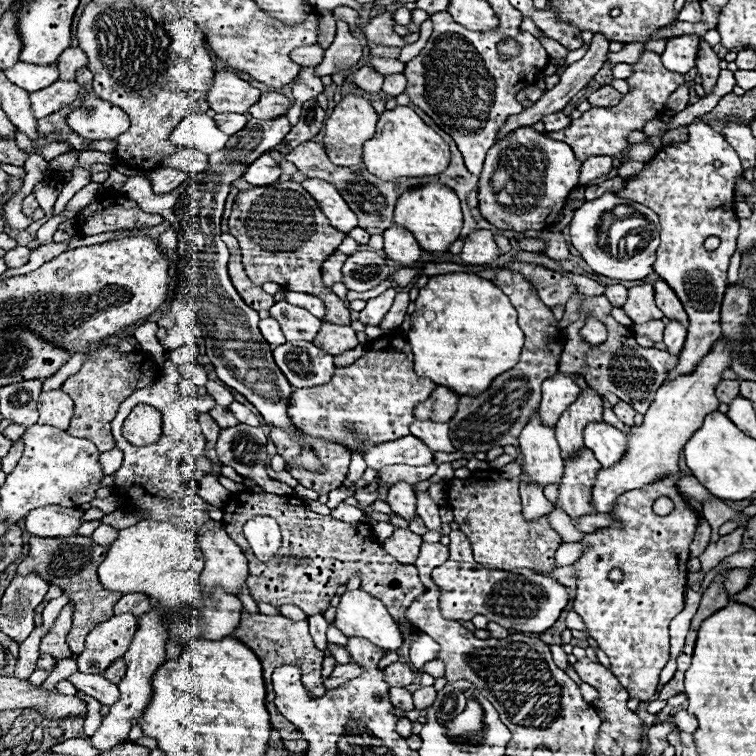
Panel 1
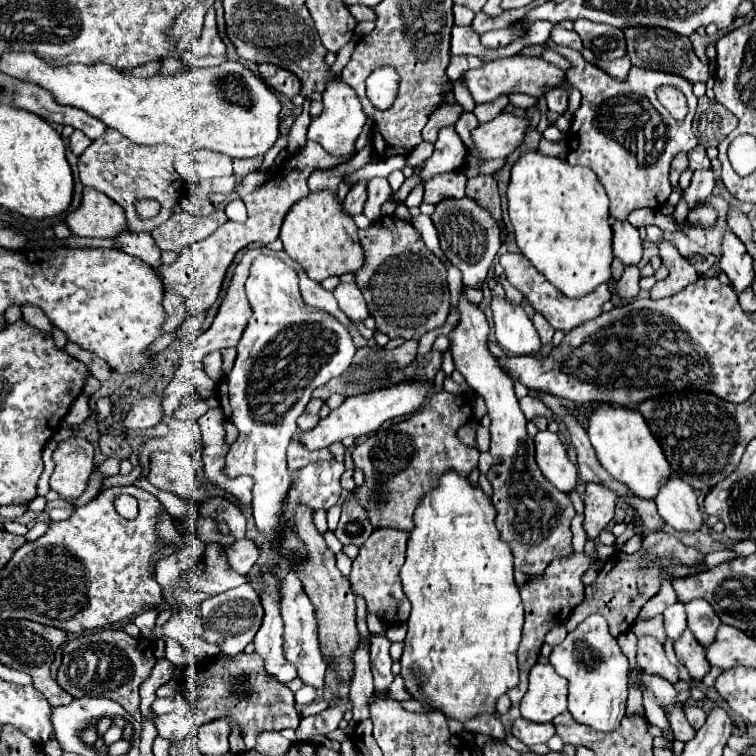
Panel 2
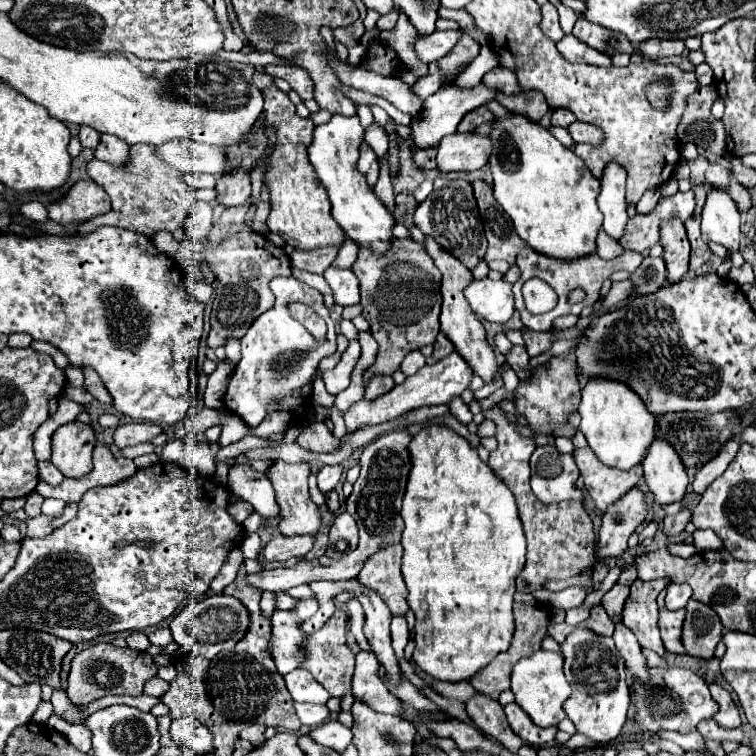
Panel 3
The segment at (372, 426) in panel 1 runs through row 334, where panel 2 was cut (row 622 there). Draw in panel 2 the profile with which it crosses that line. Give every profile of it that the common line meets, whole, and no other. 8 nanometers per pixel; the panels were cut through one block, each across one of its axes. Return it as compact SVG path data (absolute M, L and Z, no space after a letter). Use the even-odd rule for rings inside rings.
M392 528L374 530L372 536L360 546L360 554L356 556L348 578L352 592L366 600L366 610L376 614L388 626L404 624L410 614L410 602L402 592L402 582L400 582L400 568L406 558L406 542L408 542L408 532Z

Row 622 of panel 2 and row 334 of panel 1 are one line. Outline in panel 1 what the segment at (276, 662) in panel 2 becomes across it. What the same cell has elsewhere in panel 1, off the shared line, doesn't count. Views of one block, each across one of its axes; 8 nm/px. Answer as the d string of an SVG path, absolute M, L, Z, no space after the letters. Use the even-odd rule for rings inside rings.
M270 316L264 318L264 320L260 320L260 332L262 332L264 340L270 344L272 350L286 342L286 340L284 340L284 334L282 334L282 330L280 330L280 326L278 326L278 322L272 320Z

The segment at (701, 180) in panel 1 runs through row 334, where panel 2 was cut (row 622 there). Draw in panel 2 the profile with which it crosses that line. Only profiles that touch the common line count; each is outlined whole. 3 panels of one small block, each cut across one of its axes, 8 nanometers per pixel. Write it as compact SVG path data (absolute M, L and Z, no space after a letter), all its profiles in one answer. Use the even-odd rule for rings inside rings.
M700 598L692 600L686 604L686 616L688 630L692 630L692 634L702 646L708 646L716 636L716 628L720 626L720 618L712 610L712 606Z

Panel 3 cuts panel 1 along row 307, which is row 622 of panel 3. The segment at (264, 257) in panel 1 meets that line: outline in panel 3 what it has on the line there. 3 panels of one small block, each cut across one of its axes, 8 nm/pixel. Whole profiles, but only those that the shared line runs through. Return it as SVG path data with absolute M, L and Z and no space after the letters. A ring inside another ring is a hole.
M338 610L318 632L308 634L302 644L304 660L300 668L308 670L330 692L330 696L338 696L338 698L342 698L350 690L350 682L354 674L354 654L346 646L346 624L348 624L348 614Z

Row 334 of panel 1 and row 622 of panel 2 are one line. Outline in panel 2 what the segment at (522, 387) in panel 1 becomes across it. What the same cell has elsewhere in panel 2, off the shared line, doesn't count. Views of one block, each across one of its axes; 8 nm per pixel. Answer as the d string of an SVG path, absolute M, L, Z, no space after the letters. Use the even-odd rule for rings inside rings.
M572 554L570 558L556 558L550 562L548 570L544 574L526 576L526 584L520 586L520 596L526 608L526 622L522 630L522 642L518 648L518 666L520 666L520 684L508 692L512 704L520 704L526 686L528 686L528 672L536 664L540 648L544 644L544 636L554 628L568 620L568 614L584 600L584 586L582 586L582 574L594 564L594 554Z

